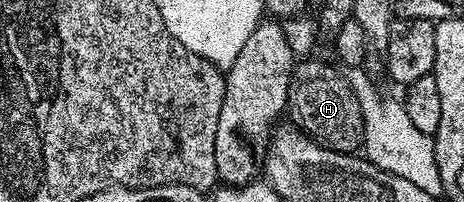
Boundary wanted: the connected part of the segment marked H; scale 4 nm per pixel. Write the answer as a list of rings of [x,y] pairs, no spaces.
[[[312,58],[301,59],[304,61],[301,64],[299,61],[292,69],[287,115],[292,115],[302,131],[323,148],[329,148],[331,152],[359,153],[364,142],[362,106],[358,106],[358,98],[348,85],[347,75],[339,67],[331,68],[320,60],[308,59]]]

